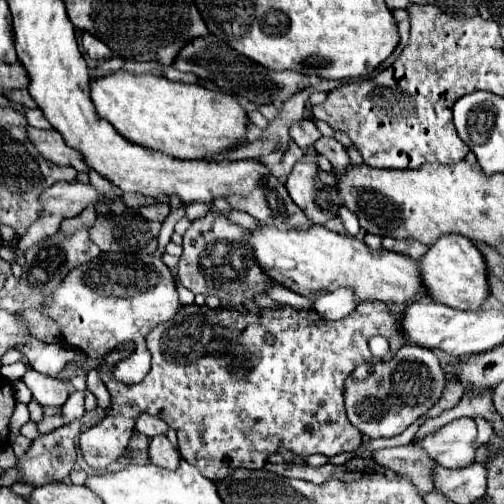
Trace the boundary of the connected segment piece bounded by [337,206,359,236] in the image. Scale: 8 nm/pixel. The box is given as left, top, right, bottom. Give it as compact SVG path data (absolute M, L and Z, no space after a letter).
M339 206L337 216L341 218L341 222L343 222L343 226L345 226L345 230L347 230L349 236L355 236L355 234L359 232L359 222L357 222L357 218L351 214L351 210L345 210L345 206Z

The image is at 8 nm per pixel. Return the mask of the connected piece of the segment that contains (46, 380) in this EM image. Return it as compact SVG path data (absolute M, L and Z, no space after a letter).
M29 368L23 376L23 382L27 384L27 388L33 392L33 398L41 404L41 406L63 406L67 400L67 388L61 380L45 376L35 372L33 368Z

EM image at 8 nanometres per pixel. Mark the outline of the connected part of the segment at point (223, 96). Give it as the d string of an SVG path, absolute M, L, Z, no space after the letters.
M119 70L111 76L91 80L91 100L97 114L109 120L129 142L175 158L209 160L233 150L247 134L249 118L235 96L197 84L173 82L163 76L137 76Z

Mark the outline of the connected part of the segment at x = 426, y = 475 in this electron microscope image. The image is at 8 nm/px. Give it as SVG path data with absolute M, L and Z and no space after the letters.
M407 444L399 448L381 448L373 452L373 460L383 468L393 470L395 474L403 474L405 478L411 478L419 494L427 494L433 490L435 462L427 458L427 454L419 446Z

